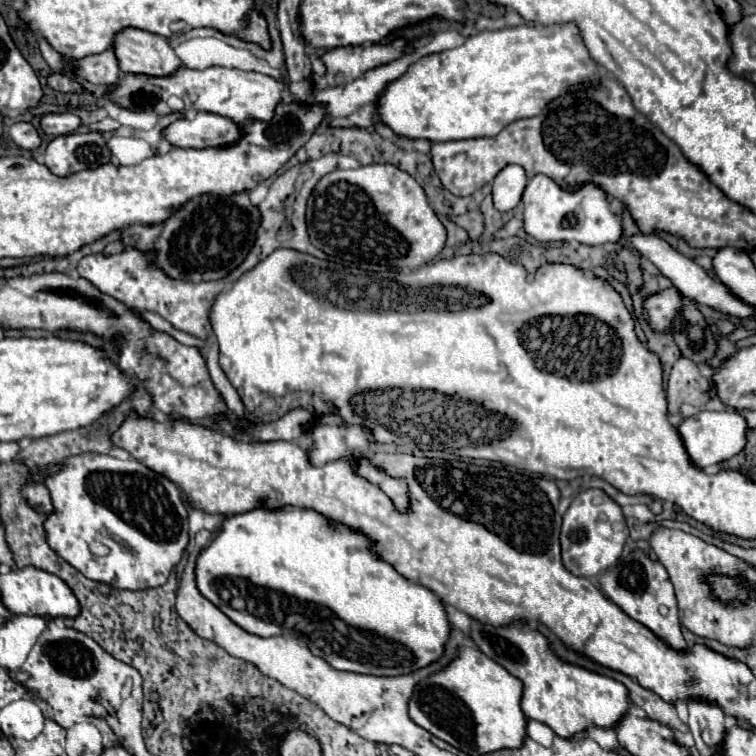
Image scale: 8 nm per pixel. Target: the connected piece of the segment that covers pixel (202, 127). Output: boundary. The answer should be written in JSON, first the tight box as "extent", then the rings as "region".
{"extent":[162,113,240,147],"region":[[[196,113],[194,119],[178,119],[162,129],[162,137],[174,147],[224,147],[240,139],[238,123],[216,113]]]}

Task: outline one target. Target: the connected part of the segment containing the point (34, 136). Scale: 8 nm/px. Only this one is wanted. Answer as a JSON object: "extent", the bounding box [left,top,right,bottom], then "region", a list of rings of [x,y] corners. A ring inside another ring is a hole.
{"extent":[8,121,40,149],"region":[[[18,121],[8,129],[8,135],[12,137],[12,141],[22,147],[22,149],[36,149],[40,145],[40,135],[34,129],[32,123],[26,121]]]}

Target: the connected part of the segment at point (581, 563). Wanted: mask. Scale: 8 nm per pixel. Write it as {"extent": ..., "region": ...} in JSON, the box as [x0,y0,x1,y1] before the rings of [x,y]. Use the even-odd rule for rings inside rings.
{"extent":[560,489,628,577],"region":[[[586,489],[574,497],[572,505],[564,515],[562,533],[560,533],[562,563],[570,573],[578,577],[592,577],[598,571],[604,571],[618,561],[626,537],[628,537],[628,527],[620,505],[614,503],[600,489]]]}

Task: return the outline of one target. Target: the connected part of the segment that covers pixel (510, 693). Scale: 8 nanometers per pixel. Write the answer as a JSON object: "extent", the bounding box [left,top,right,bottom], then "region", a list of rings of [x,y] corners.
{"extent":[408,647,526,755],"region":[[[460,647],[456,659],[422,679],[408,703],[410,719],[468,755],[522,747],[526,717],[520,711],[522,683],[474,647]]]}

